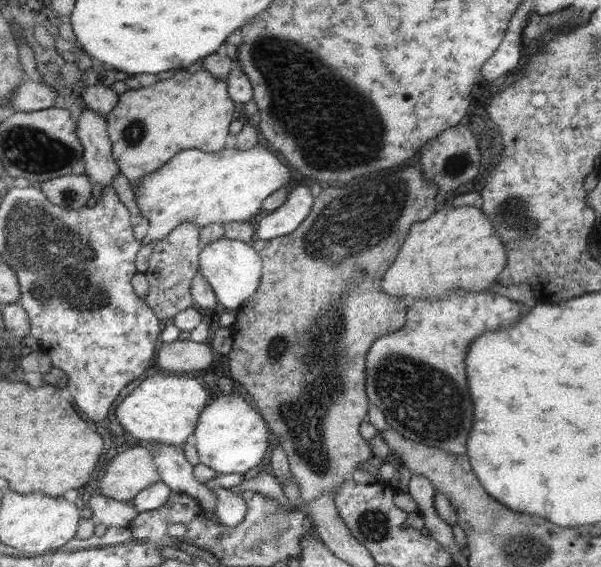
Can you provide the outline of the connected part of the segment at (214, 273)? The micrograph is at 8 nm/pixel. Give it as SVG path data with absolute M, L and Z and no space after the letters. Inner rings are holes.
M225 237L201 245L201 267L198 274L205 277L217 294L218 303L227 309L237 310L247 299L255 295L262 283L265 263L250 242L227 239Z

